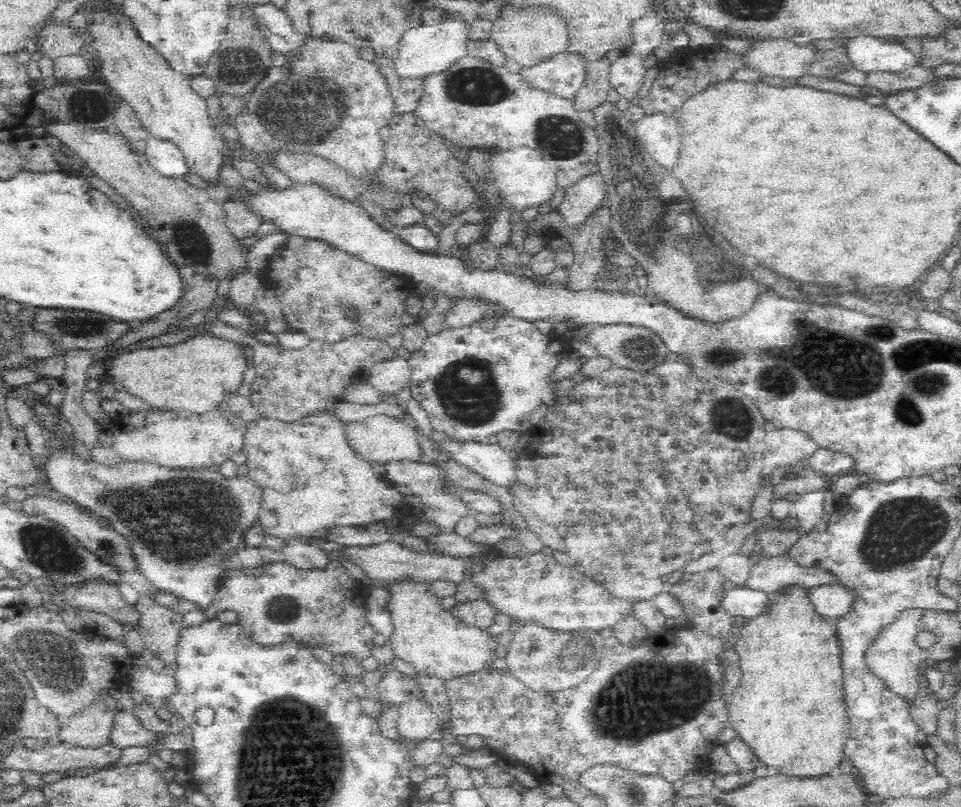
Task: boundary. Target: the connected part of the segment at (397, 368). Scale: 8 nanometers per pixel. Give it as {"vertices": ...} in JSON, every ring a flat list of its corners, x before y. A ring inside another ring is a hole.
{"vertices":[[394,356,392,359,376,364,366,380,380,394,394,395,409,384,410,376,411,369,407,360]]}

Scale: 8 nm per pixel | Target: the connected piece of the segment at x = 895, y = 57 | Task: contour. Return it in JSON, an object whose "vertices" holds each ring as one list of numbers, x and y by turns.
{"vertices":[[856,36,845,40,844,47,854,67,865,73,897,73,919,64,918,56,894,39]]}

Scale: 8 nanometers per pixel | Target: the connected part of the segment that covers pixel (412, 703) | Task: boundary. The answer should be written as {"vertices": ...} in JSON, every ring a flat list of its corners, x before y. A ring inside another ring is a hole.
{"vertices":[[413,698,400,704,397,730,402,738,421,743,440,732,439,720,428,701]]}

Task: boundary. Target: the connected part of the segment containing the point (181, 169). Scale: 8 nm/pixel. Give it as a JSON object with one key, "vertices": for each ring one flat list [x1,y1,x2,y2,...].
{"vertices":[[150,135,145,146,148,162,162,176,178,178,190,174,184,153,172,141]]}

